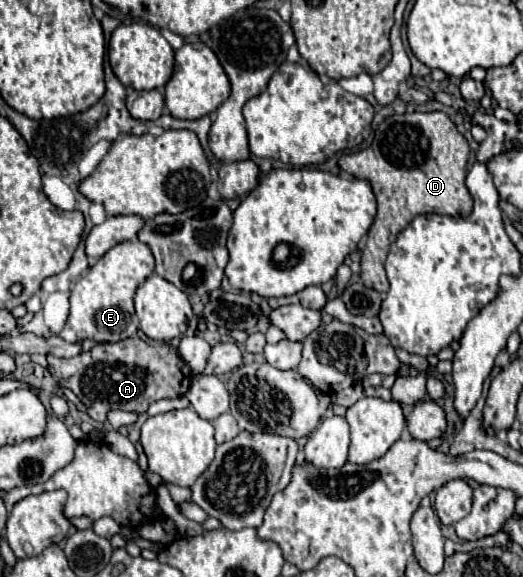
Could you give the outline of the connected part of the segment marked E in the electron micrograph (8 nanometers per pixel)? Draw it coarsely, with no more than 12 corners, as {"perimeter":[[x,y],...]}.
{"perimeter":[[138,240],[110,248],[70,290],[66,342],[136,334],[154,272]]}

